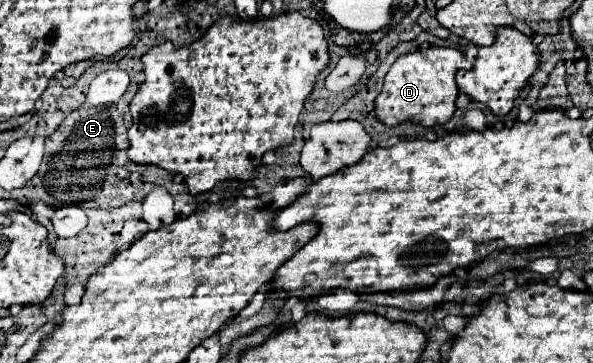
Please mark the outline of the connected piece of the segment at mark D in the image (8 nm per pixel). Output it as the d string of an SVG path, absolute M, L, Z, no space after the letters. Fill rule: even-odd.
M431 46L425 50L415 50L411 54L399 56L391 66L391 70L387 72L383 90L375 100L377 120L381 120L385 126L415 122L425 128L449 122L455 112L455 100L459 96L455 74L457 70L471 70L471 68L473 62L469 62L465 54L455 48Z

